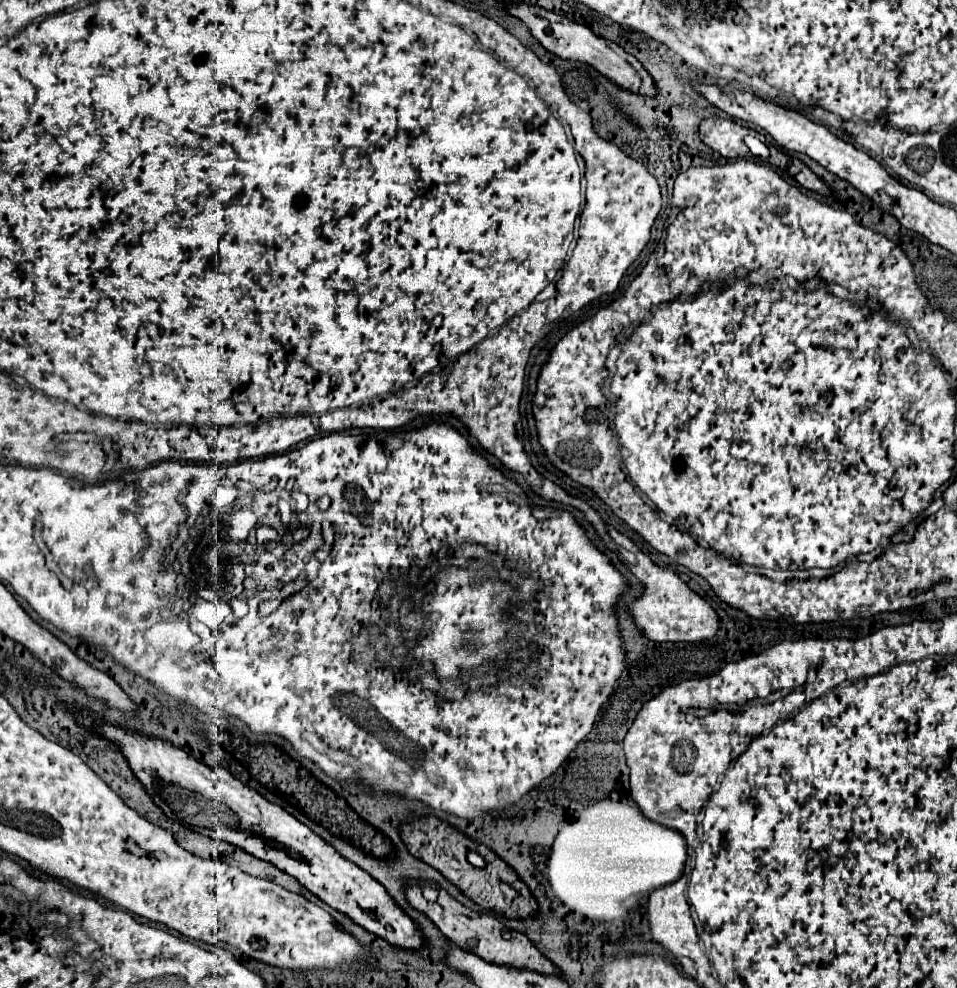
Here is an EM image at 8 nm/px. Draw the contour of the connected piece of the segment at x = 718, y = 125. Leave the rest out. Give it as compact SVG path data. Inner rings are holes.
M707 118L699 126L701 140L719 152L725 158L749 158L751 152L743 138L747 134L755 134L755 130L749 130L737 122L725 120L725 118Z

